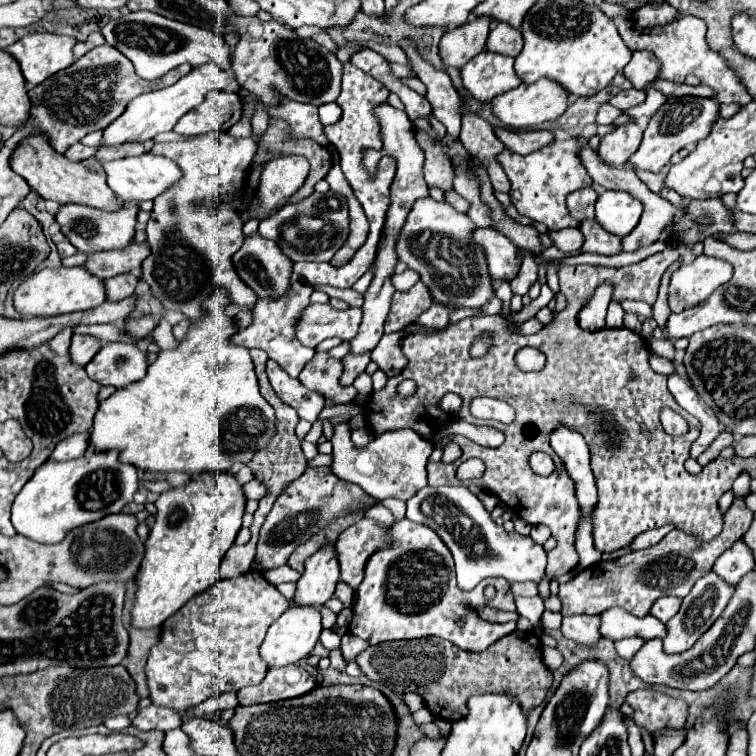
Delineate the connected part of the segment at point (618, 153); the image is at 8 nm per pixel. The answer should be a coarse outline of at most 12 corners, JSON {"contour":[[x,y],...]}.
{"contour":[[622,124],[600,142],[604,164],[624,166],[638,150],[642,128]]}

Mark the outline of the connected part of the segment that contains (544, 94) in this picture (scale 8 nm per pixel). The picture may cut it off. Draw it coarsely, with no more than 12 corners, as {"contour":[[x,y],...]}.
{"contour":[[552,80],[496,96],[492,112],[506,128],[556,120],[568,92]]}

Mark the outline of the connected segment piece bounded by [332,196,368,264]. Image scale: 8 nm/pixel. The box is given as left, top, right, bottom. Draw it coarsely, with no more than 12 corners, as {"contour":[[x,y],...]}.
{"contour":[[356,196],[348,200],[350,234],[332,258],[344,264],[368,236],[368,220]]}

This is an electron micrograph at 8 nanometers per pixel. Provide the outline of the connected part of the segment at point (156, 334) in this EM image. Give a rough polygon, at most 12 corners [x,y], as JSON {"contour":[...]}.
{"contour":[[164,318],[154,328],[152,338],[160,350],[178,346],[172,326]]}

